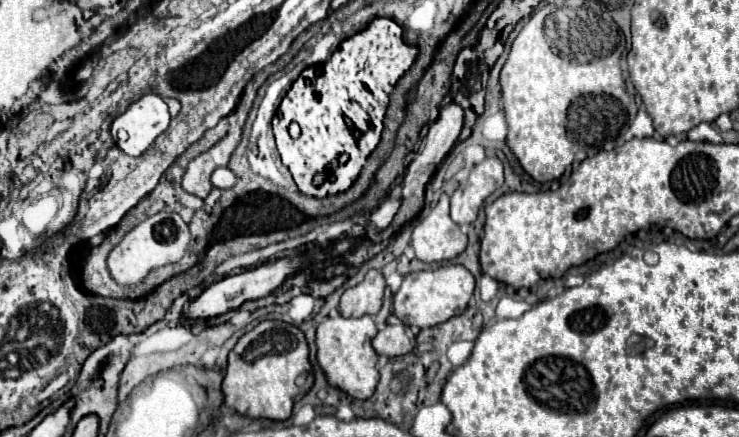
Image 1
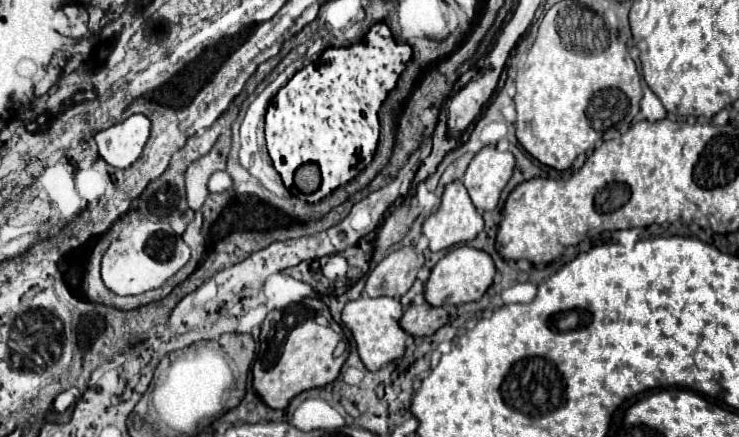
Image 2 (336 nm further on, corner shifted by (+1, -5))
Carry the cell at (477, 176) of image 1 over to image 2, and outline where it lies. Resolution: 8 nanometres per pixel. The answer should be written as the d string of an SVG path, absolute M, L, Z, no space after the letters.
M483 147L473 161L469 163L463 185L469 191L469 197L479 213L493 211L503 187L513 175L515 157L505 151L497 151L495 147Z

